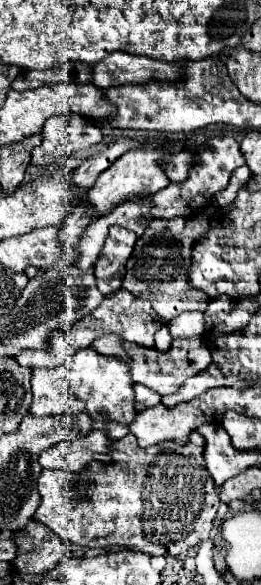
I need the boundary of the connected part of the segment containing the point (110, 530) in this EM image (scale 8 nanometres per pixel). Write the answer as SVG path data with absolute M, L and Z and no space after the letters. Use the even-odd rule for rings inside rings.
M197 431L191 435L191 441L187 445L183 445L183 447L181 445L173 445L173 443L163 443L163 445L153 445L153 447L141 449L141 447L137 447L135 437L127 435L125 439L117 441L115 449L111 451L111 457L115 459L113 465L103 465L99 461L91 461L91 465L87 465L87 469L81 469L79 473L71 473L71 471L65 471L65 469L43 469L41 475L39 475L39 481L37 481L41 503L39 503L37 511L35 511L35 519L39 523L43 523L45 527L49 527L51 531L55 531L61 539L65 539L69 543L75 543L75 545L83 545L83 547L99 547L99 549L123 547L123 549L133 549L133 551L141 551L141 553L147 553L147 555L165 555L165 557L179 555L181 551L191 549L197 543L209 539L209 531L213 527L213 519L215 519L219 503L221 503L219 501L219 493L217 493L217 489L215 489L215 485L211 481L211 475L205 469L203 449L205 449L205 441Z

